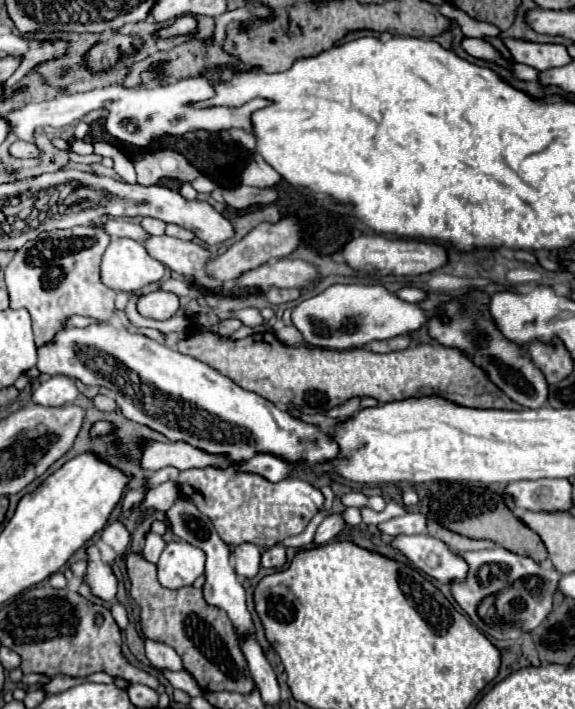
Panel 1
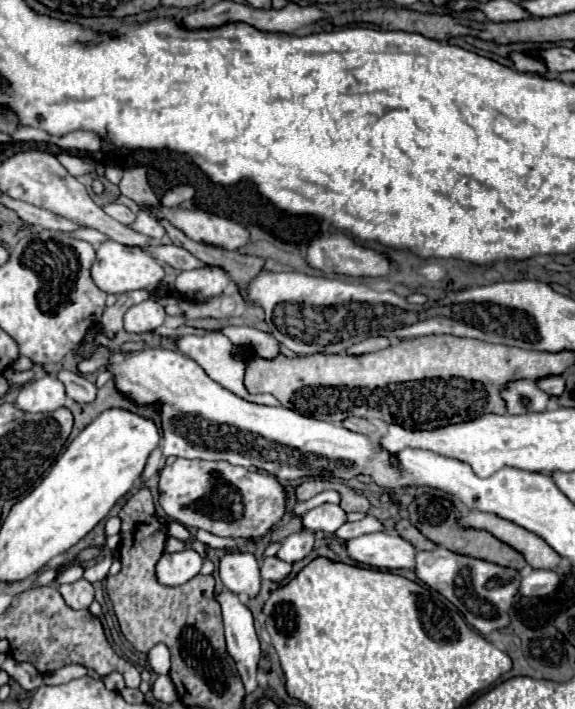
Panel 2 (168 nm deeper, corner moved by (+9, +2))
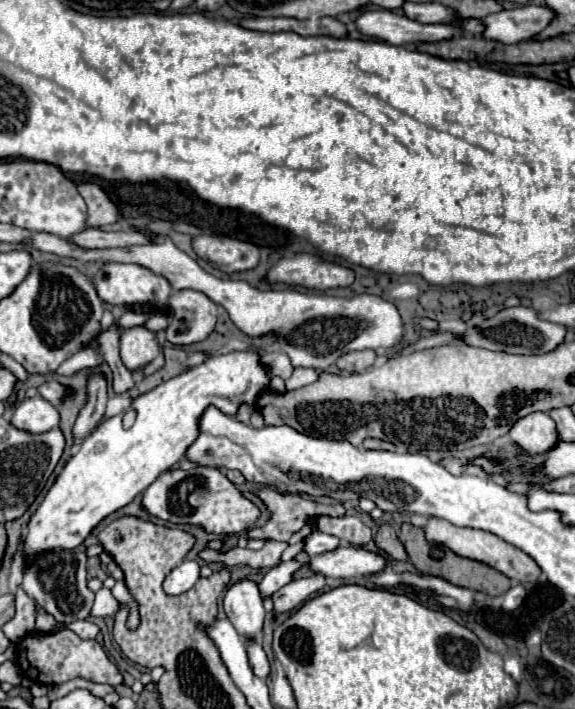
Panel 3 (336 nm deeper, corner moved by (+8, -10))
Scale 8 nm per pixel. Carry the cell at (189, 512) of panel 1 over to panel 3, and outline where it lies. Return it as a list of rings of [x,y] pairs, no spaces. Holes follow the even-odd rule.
[[[249,638],[249,640],[245,640],[245,644],[247,644],[247,656],[249,656],[253,674],[259,678],[267,678],[269,676],[269,660],[261,648],[261,642],[257,638]]]

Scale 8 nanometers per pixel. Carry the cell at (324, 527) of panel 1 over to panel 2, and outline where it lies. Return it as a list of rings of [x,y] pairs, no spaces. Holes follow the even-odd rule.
[[[296,532],[282,542],[276,556],[278,560],[292,564],[304,560],[312,552],[312,546],[314,546],[314,532]]]

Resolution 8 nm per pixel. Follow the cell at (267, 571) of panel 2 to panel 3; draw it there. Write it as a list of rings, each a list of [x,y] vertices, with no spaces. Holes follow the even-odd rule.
[[[313,574],[313,576],[299,578],[299,580],[285,584],[271,596],[275,602],[275,612],[289,612],[289,610],[299,608],[305,600],[317,594],[323,586],[325,586],[323,574]]]

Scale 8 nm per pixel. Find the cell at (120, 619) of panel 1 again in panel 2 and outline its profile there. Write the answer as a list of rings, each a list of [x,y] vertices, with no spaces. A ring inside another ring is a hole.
[[[78,580],[74,584],[62,584],[58,586],[62,598],[66,600],[66,604],[74,610],[86,610],[90,606],[90,602],[94,600],[94,590],[92,584],[88,580]]]

